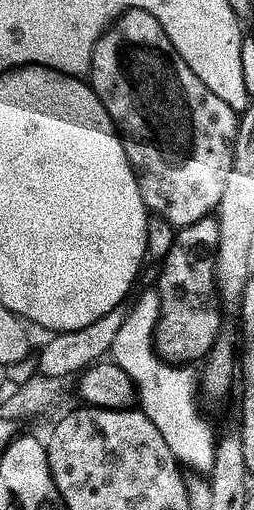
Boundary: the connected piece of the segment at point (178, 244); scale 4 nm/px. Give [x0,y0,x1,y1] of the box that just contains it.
[154,219,224,366]

